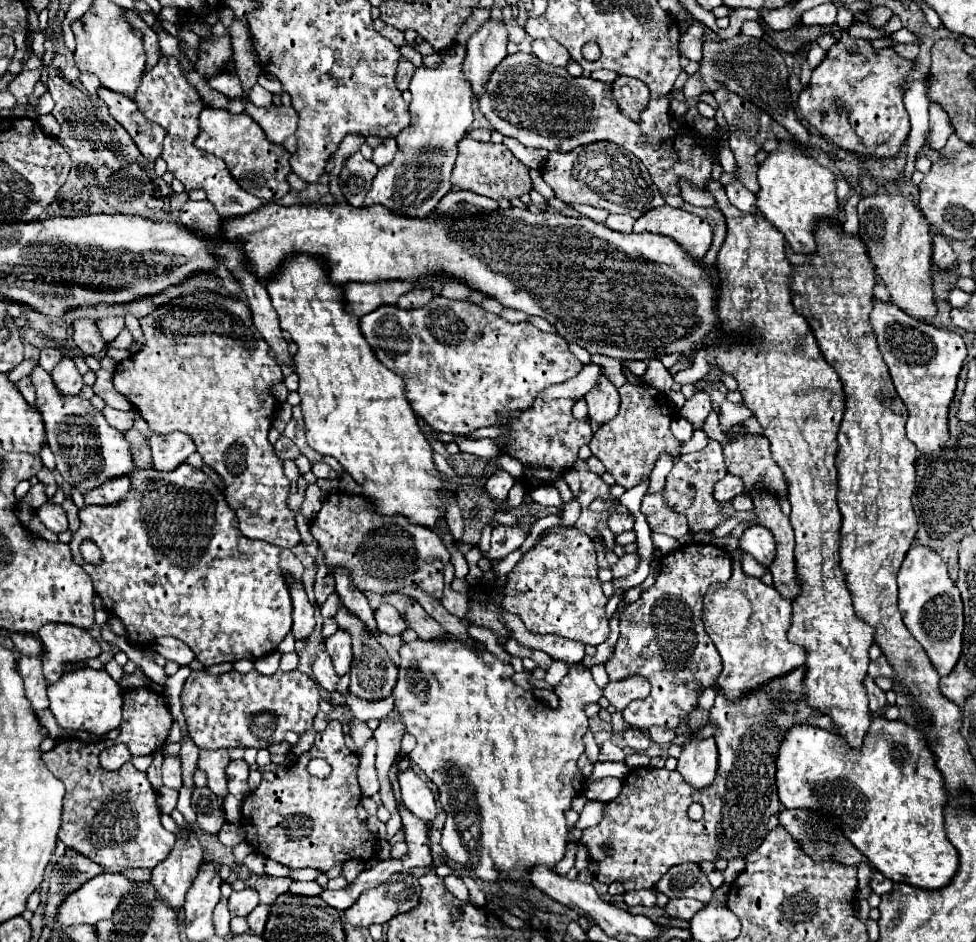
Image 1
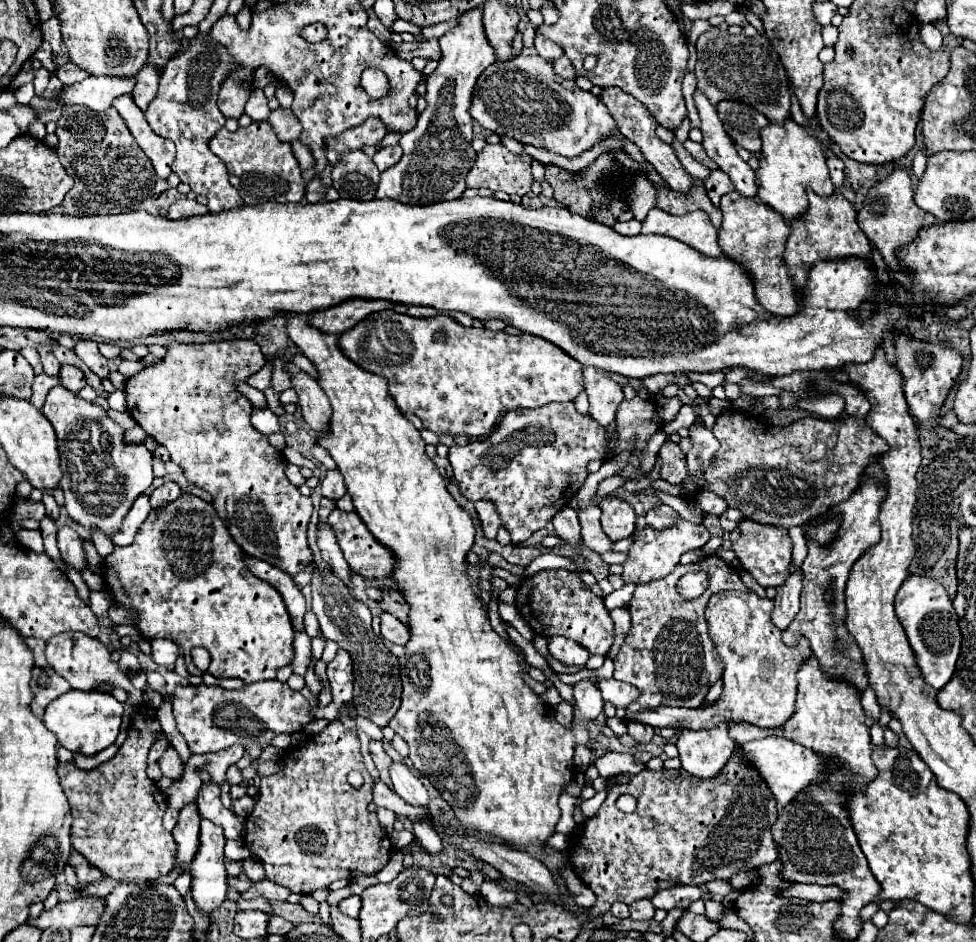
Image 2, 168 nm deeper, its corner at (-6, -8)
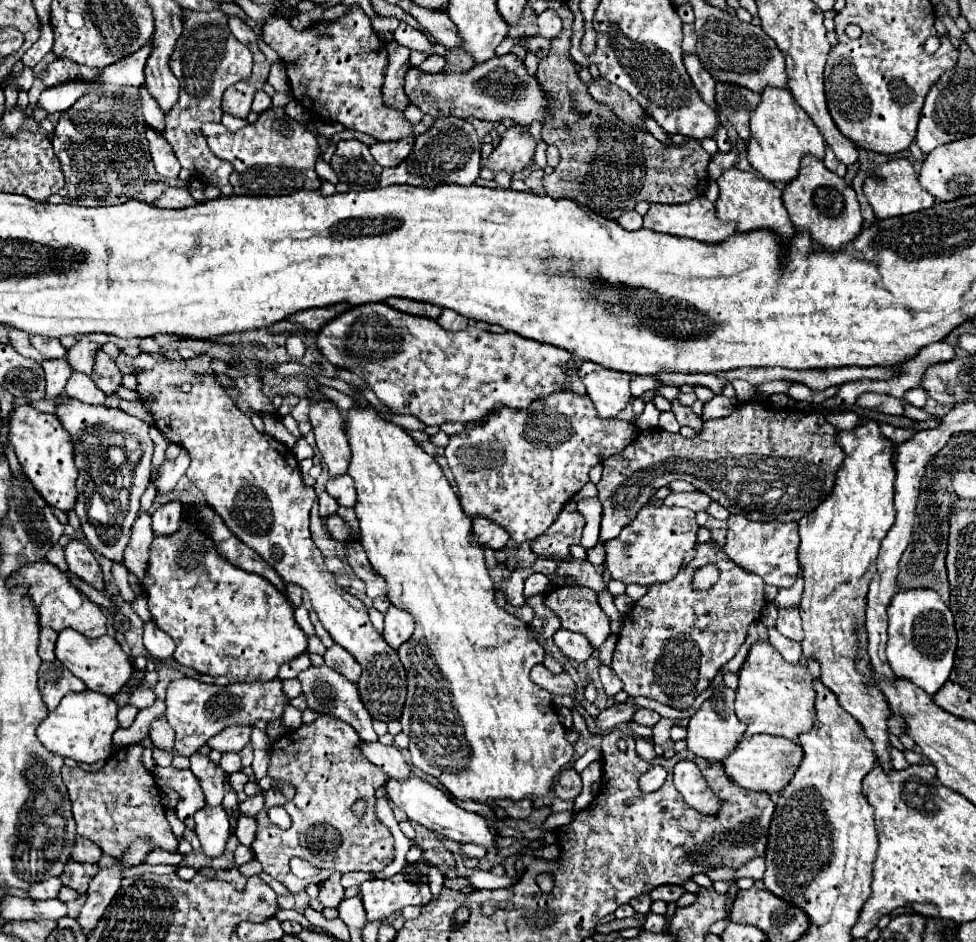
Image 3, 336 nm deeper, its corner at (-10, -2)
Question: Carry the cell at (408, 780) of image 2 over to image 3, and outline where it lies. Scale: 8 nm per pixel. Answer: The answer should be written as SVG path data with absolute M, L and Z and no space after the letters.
M375 741L375 743L361 743L361 749L371 763L381 767L393 779L407 779L407 775L411 773L403 753L393 745L389 747Z

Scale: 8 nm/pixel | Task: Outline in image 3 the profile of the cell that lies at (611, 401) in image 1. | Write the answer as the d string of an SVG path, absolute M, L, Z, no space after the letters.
M581 363L579 377L585 383L587 395L591 397L599 417L615 417L631 401L631 375L599 367L597 363Z

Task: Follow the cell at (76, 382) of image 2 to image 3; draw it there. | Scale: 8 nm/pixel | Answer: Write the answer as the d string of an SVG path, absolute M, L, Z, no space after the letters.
M79 339L79 341L67 351L67 363L71 365L73 371L91 375L91 369L93 369L93 363L95 363L95 351L97 351L99 347L101 347L101 345L97 345L97 343L91 343L91 341L87 341L87 339Z

